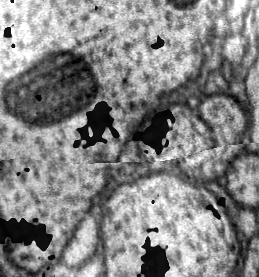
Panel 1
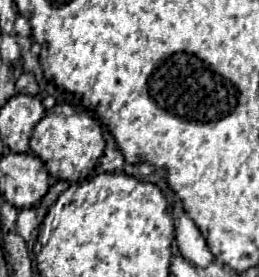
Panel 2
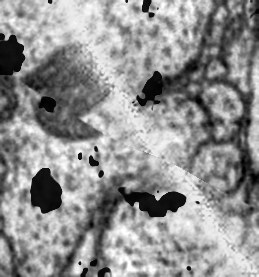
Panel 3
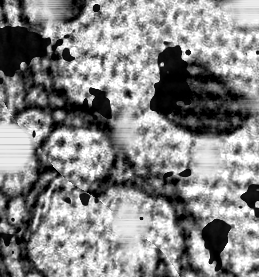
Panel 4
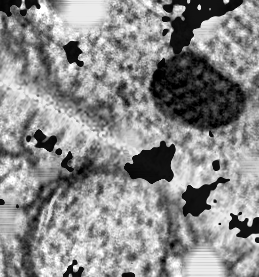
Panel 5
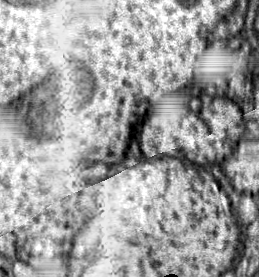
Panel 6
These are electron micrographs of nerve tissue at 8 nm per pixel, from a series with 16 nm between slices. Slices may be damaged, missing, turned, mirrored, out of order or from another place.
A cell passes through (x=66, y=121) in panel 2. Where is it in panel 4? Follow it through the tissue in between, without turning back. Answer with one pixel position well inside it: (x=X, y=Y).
(x=78, y=153)

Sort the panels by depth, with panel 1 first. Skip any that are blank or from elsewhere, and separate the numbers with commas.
1, 2, 4, 3, 6, 5

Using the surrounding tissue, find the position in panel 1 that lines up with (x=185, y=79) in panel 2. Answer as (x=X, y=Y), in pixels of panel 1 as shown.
(x=57, y=79)

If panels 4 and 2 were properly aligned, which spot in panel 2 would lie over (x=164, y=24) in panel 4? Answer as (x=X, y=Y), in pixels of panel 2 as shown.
(x=154, y=11)

